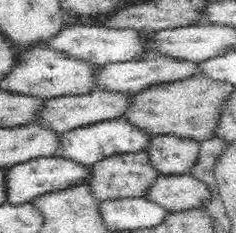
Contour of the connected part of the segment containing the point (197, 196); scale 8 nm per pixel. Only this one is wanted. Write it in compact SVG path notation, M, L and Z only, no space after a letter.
M160 173L145 197L167 208L169 212L184 212L203 208L211 199L211 190L203 180L191 174Z

